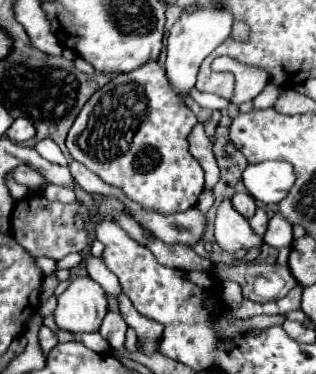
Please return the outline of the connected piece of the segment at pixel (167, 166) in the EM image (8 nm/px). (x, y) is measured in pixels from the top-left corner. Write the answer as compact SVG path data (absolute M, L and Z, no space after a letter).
M150 61L136 71L122 73L100 87L82 107L74 125L68 131L66 147L74 161L86 165L92 173L102 177L108 185L114 185L126 193L132 201L146 209L160 213L180 213L196 205L200 191L204 189L204 171L200 163L188 153L188 133L194 127L194 113L170 93L166 85L164 67L158 61Z

